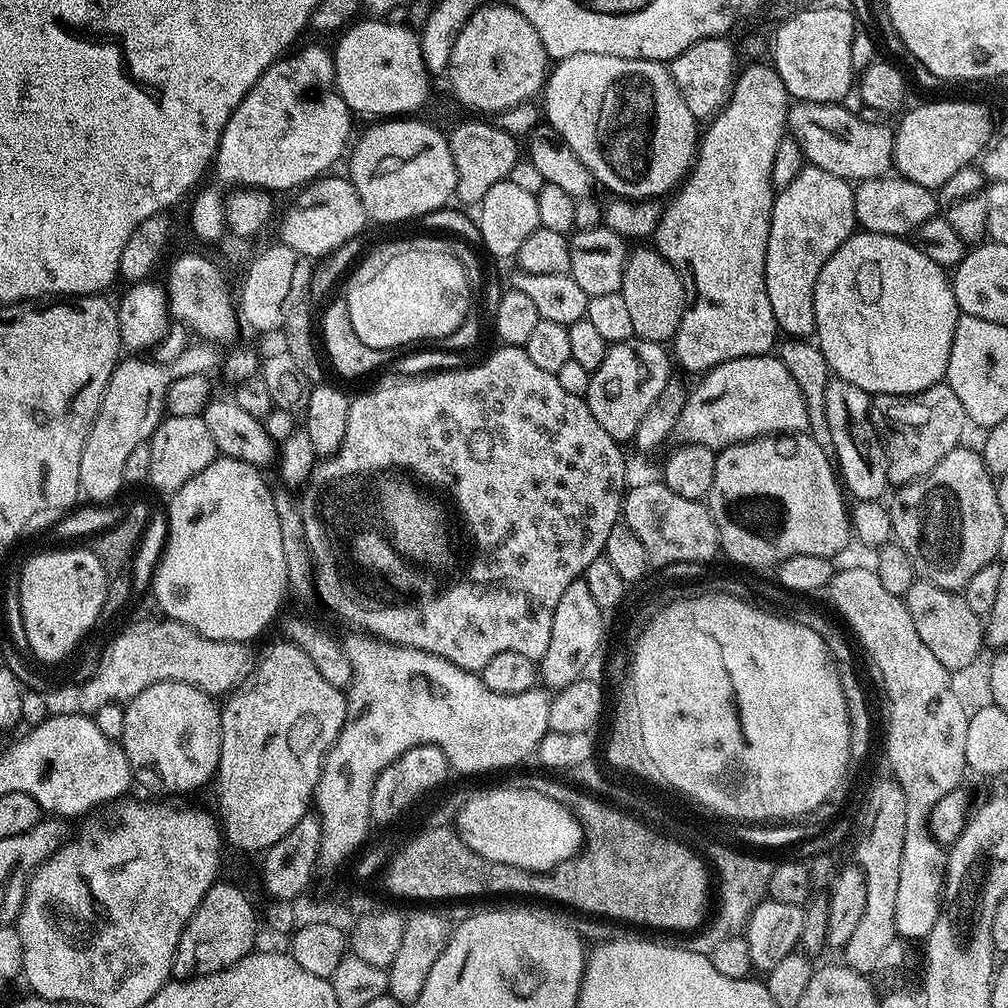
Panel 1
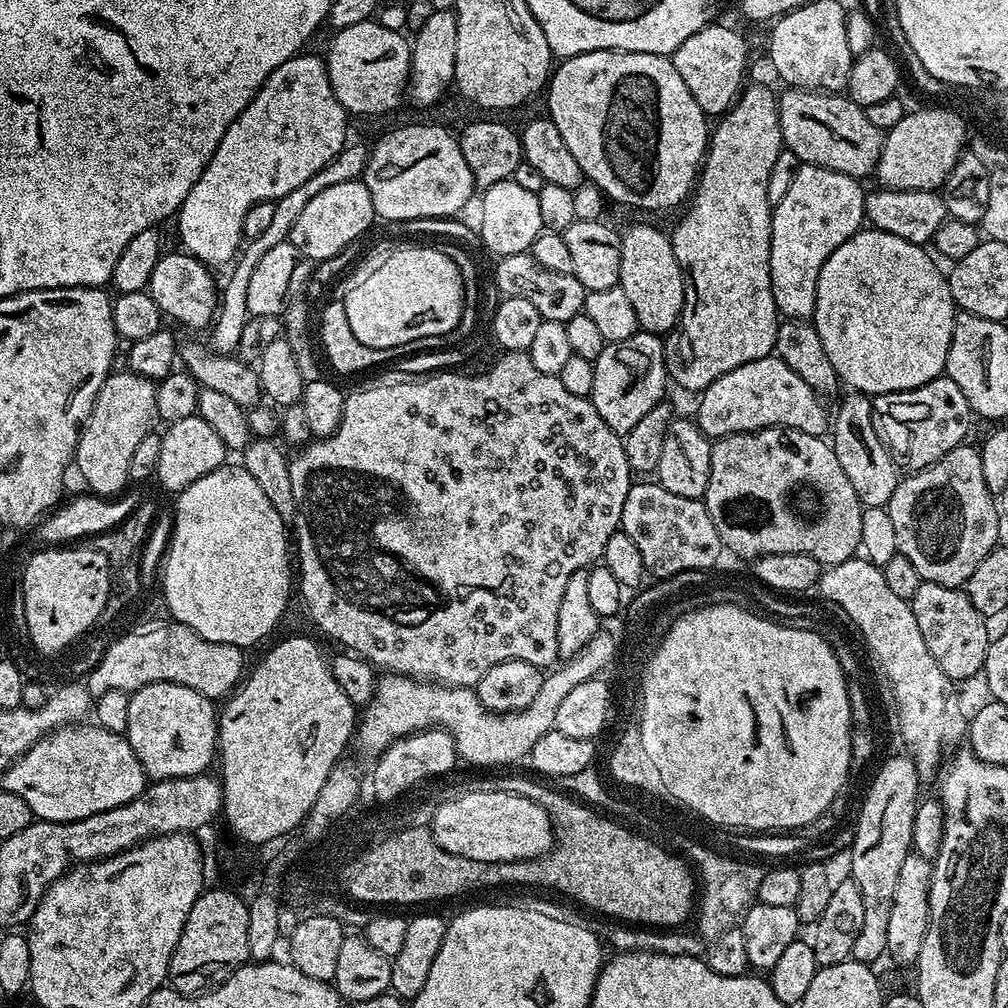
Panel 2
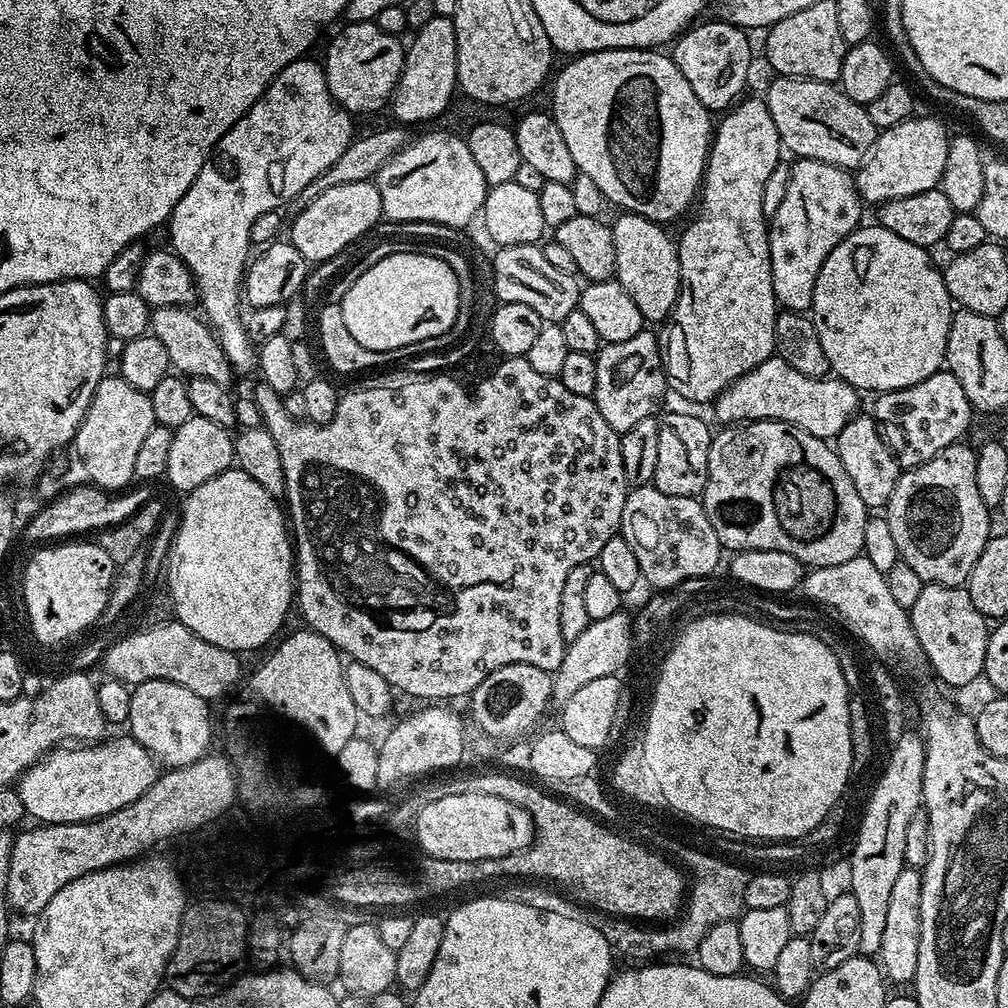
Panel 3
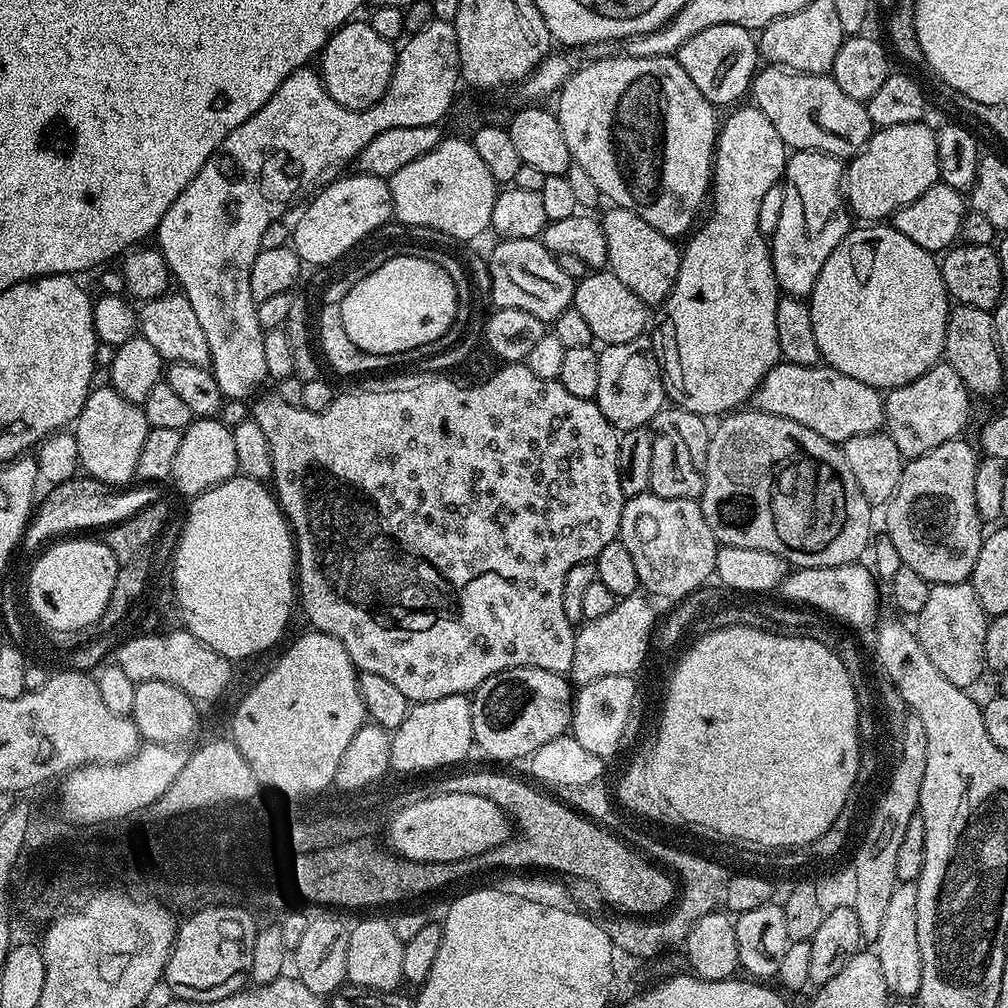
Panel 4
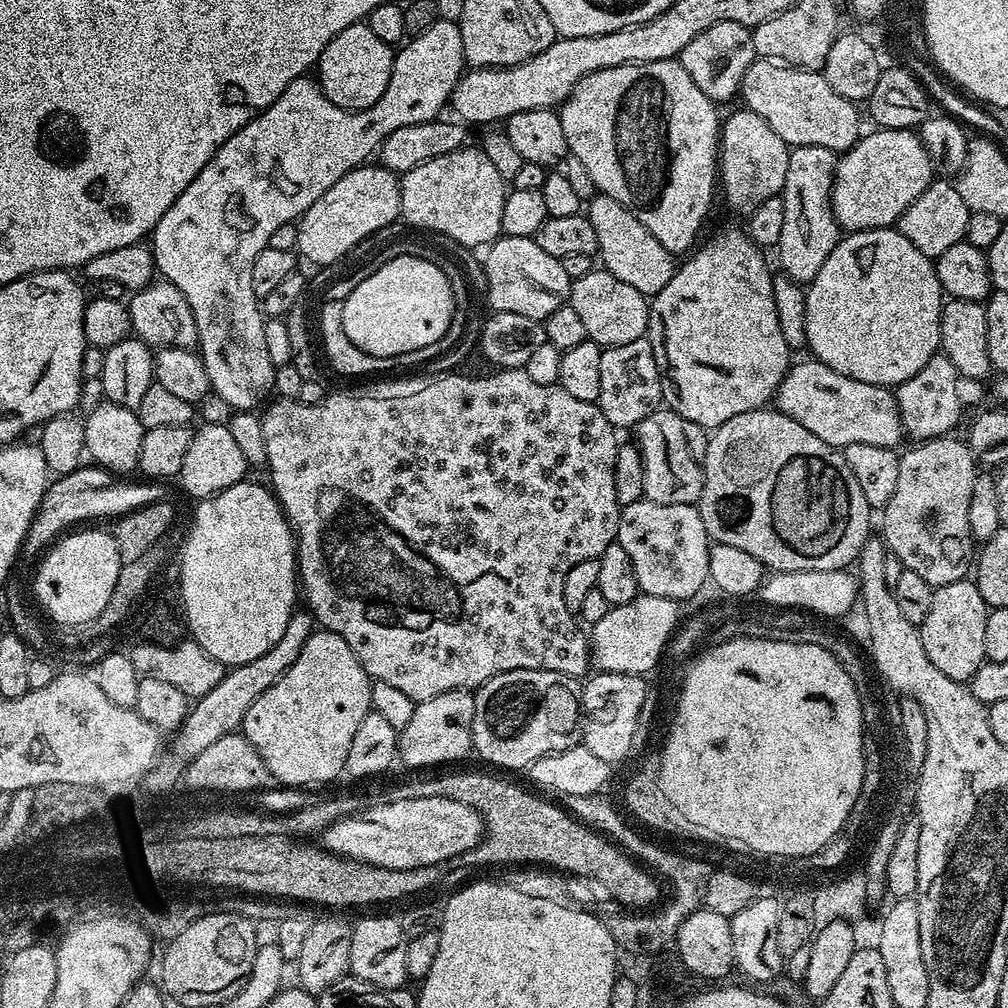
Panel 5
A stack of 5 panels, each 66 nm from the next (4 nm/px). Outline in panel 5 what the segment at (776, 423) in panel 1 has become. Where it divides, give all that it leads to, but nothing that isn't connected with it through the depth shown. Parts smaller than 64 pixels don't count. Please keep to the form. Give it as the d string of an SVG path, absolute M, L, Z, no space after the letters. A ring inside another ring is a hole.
M807 358L801 364L793 363L782 378L774 397L775 411L786 414L806 426L810 434L822 438L831 448L844 449L851 444L882 446L895 449L906 433L900 421L900 411L891 387L870 382L858 382L830 370L815 358Z

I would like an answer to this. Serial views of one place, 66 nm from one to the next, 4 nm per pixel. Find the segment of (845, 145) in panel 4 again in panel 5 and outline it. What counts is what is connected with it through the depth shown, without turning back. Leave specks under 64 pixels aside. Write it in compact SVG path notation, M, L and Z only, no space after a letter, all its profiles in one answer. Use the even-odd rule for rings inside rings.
M757 58L746 70L740 83L739 99L744 99L743 107L747 111L758 114L789 146L801 148L802 146L826 146L838 154L843 154L856 145L862 135L860 129L860 112L853 101L842 98L826 82L820 72L808 72L805 68L794 68L775 60Z

